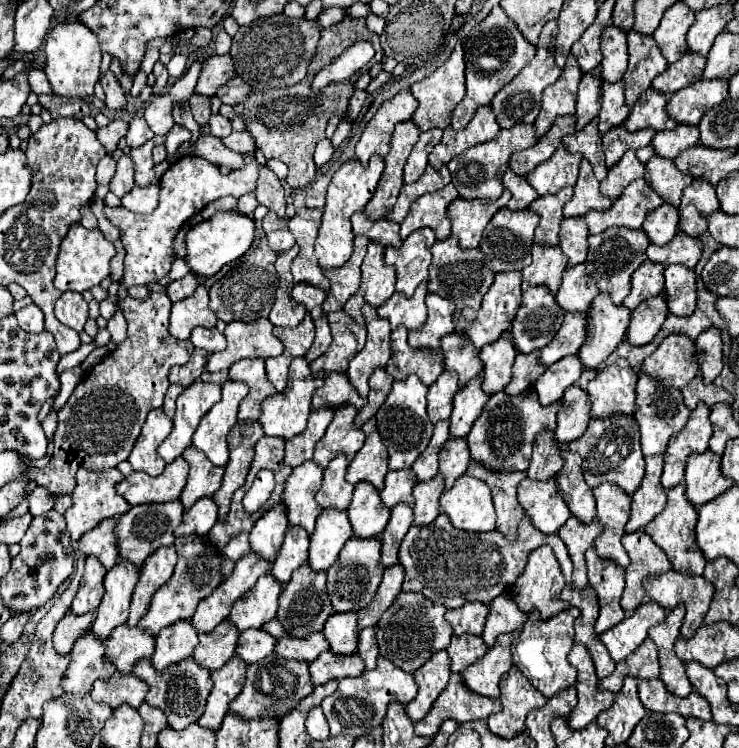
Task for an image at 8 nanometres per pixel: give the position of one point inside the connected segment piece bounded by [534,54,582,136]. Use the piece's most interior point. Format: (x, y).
(559, 100)

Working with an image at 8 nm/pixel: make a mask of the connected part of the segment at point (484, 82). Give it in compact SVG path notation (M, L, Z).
M494 6L490 16L472 28L472 32L462 40L462 46L466 58L466 96L454 110L454 130L462 130L472 120L474 112L480 106L490 104L494 94L502 90L502 86L506 86L536 54L536 46L528 44L528 40L520 34L520 30L500 6Z

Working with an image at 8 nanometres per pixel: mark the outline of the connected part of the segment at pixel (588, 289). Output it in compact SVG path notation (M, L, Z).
M578 264L564 272L556 300L566 312L586 312L598 294L596 282L588 282L586 264Z

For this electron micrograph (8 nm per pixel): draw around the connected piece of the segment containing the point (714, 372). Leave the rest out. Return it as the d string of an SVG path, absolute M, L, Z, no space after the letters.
M712 326L696 338L696 356L704 382L712 384L722 372L722 336L718 328Z

